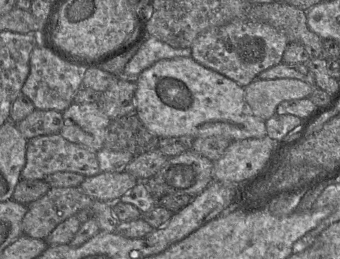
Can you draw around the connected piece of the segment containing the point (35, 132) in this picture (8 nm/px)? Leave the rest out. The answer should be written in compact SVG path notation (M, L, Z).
M35 109L25 119L16 123L20 133L27 140L60 133L63 127L63 115L56 110Z

